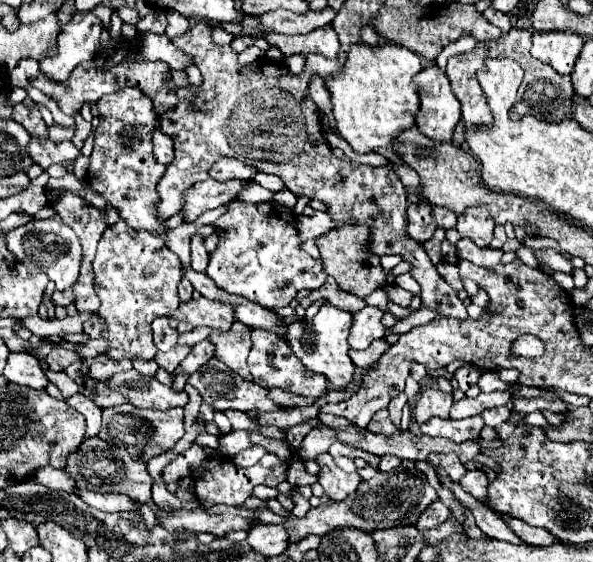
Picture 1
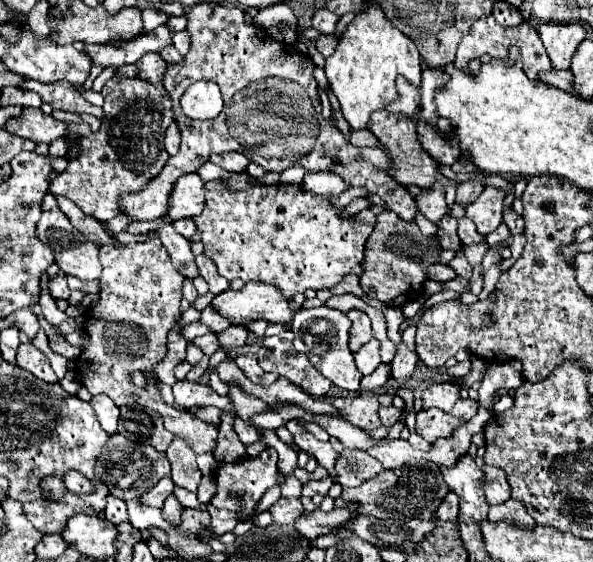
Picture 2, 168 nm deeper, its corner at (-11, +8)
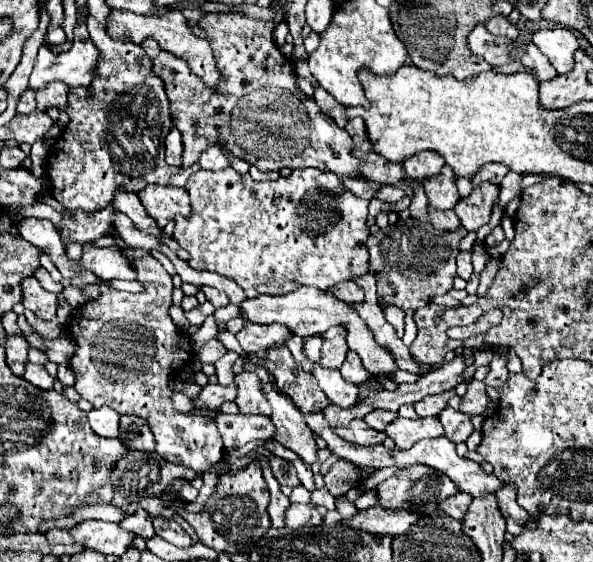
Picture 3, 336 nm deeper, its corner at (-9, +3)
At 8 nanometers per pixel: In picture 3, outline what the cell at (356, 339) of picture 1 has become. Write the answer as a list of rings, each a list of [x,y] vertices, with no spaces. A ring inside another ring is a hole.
[[[335,325],[325,333],[325,347],[321,349],[323,357],[321,363],[325,363],[325,367],[341,367],[345,363],[347,357],[347,331],[345,325]]]

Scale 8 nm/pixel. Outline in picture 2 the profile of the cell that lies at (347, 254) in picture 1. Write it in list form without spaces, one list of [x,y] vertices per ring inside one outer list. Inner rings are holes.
[[[385,210],[377,216],[375,230],[367,240],[361,288],[373,300],[387,302],[387,306],[403,306],[423,296],[423,284],[427,280],[427,266],[439,264],[439,240],[435,236],[423,236],[415,222],[401,222],[401,218]]]

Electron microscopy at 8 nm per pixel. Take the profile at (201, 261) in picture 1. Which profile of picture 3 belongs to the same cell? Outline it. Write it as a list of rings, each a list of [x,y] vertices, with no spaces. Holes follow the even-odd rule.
[[[203,285],[203,287],[201,287],[201,291],[205,293],[207,301],[209,301],[209,303],[211,303],[213,307],[223,307],[223,305],[227,305],[227,303],[229,303],[227,295],[225,295],[223,291],[215,289],[215,287],[209,287],[209,285]]]

